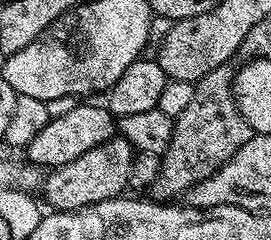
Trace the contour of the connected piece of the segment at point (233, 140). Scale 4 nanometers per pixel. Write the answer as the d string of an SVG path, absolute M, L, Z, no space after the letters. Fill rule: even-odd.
M223 63L218 65L218 69L210 69L206 77L202 77L194 84L194 97L182 113L175 116L174 126L172 128L172 140L160 161L160 172L158 177L153 181L150 188L150 195L156 201L176 201L185 193L192 190L197 183L201 183L206 177L213 175L250 137L254 134L252 126L242 117L242 113L236 107L236 101L232 98L232 81L236 78L237 68L232 63Z

